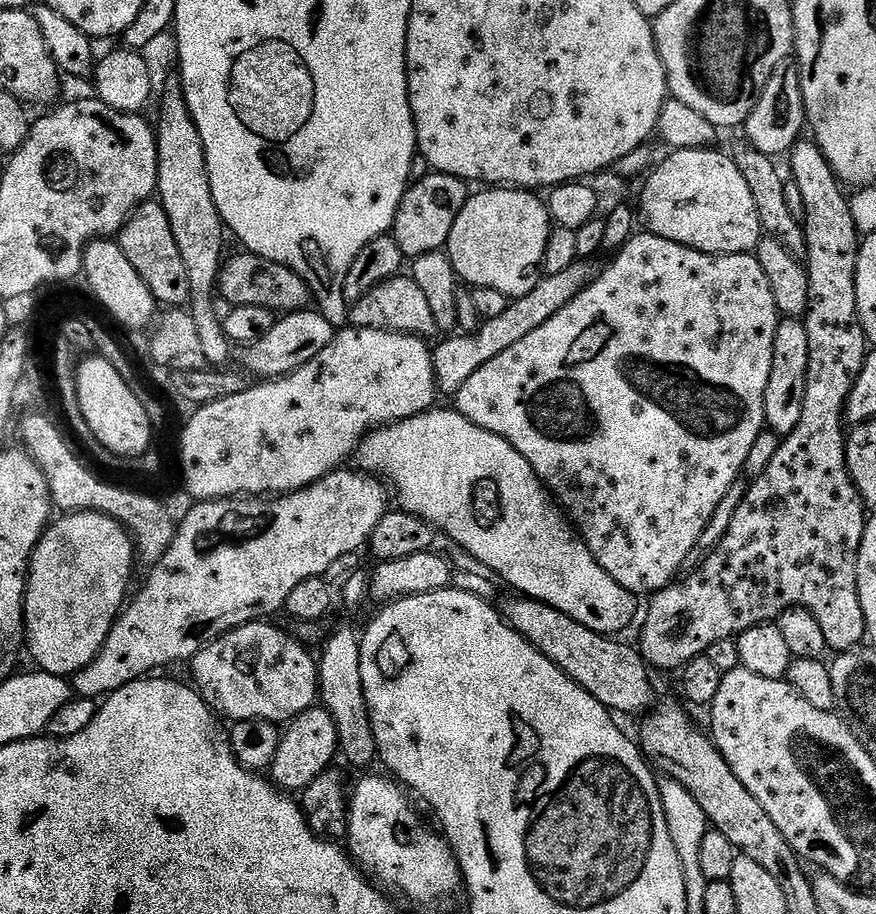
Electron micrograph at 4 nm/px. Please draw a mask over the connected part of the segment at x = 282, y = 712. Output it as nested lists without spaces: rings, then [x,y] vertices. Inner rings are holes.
[[[272,622],[244,624],[225,636],[218,637],[192,657],[190,667],[196,678],[195,687],[208,707],[221,717],[229,716],[229,721],[232,722],[265,720],[277,726],[284,726],[313,707],[318,700],[320,674],[317,657],[312,657],[294,637],[287,636],[280,628],[275,628]]]

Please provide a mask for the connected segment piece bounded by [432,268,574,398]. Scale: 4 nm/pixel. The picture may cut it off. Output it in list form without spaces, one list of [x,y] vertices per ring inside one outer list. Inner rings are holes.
[[[564,268],[561,272],[546,277],[545,280],[543,277],[537,283],[536,288],[530,290],[530,294],[513,299],[508,305],[506,314],[498,314],[498,318],[483,321],[479,325],[481,328],[473,336],[456,334],[451,338],[444,338],[440,345],[435,345],[432,353],[437,389],[443,395],[445,392],[449,398],[455,397],[470,378],[470,374],[474,374],[482,366],[486,366],[486,362],[498,358],[498,354],[510,350],[510,346],[522,342],[522,338],[526,338],[526,334],[534,334],[534,330],[538,330],[538,326],[550,322],[550,318],[554,318],[554,314],[558,314],[572,301],[573,295],[572,272],[570,269]]]

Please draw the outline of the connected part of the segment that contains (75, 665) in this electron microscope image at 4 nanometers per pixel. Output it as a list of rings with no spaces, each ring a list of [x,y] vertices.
[[[70,512],[59,518],[32,551],[24,630],[27,651],[32,651],[40,672],[74,678],[92,665],[125,607],[138,553],[128,529],[112,516]]]

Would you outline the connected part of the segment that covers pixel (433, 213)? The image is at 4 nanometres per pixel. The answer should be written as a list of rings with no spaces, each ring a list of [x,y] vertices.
[[[428,174],[425,180],[418,180],[409,187],[400,204],[394,229],[396,245],[408,258],[439,252],[447,245],[450,230],[454,230],[454,222],[470,195],[469,185],[453,176]]]

